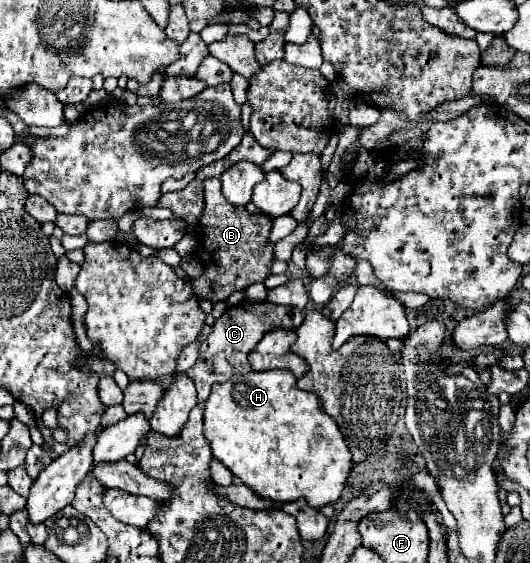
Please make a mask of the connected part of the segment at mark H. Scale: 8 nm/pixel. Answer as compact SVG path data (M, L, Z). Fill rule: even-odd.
M250 371L216 383L204 405L204 437L210 441L212 455L260 497L282 503L304 497L314 509L336 503L342 497L354 465L344 435L322 409L318 395L298 389L294 375L288 371Z

